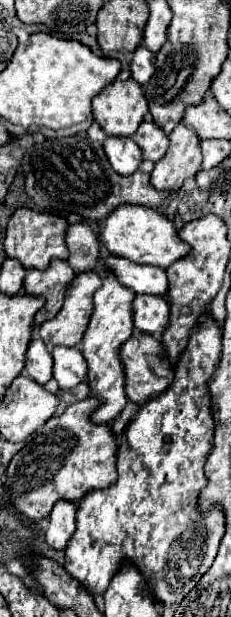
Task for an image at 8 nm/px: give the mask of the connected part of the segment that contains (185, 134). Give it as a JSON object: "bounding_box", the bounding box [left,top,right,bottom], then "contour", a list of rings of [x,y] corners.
{"bounding_box":[151,124,201,190],"contour":[[[177,124],[175,130],[169,134],[169,150],[167,154],[155,164],[151,172],[151,184],[157,190],[177,190],[183,186],[187,178],[193,178],[201,170],[201,140],[197,138],[195,130],[189,130],[185,124]]]}

